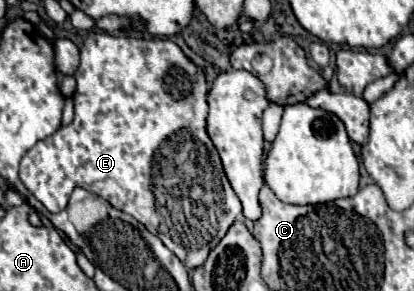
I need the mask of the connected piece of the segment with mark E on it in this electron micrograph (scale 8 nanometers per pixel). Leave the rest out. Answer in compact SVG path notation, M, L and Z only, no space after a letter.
M90 33L84 41L84 47L80 49L82 59L80 59L80 67L76 71L76 93L74 93L74 121L70 125L64 125L60 131L56 131L54 135L38 141L20 161L20 181L26 185L26 189L50 211L50 213L60 213L66 209L68 205L68 197L76 187L82 187L86 191L92 191L96 195L100 195L102 199L106 199L110 205L114 205L120 211L126 211L128 215L132 215L136 221L140 221L142 225L146 225L146 229L150 233L154 233L156 237L160 237L160 241L190 269L202 267L202 263L208 259L210 249L214 249L218 245L218 241L226 235L226 231L234 225L236 219L242 217L242 205L240 199L236 197L236 193L230 187L230 181L226 179L226 173L222 169L222 161L220 155L206 131L206 115L208 115L208 103L206 103L206 95L208 95L208 87L206 87L206 79L204 79L204 71L202 67L194 65L184 53L182 49L172 43L170 39L158 39L158 41L144 41L144 39L136 39L136 37L114 37L114 35L100 35L100 33Z

